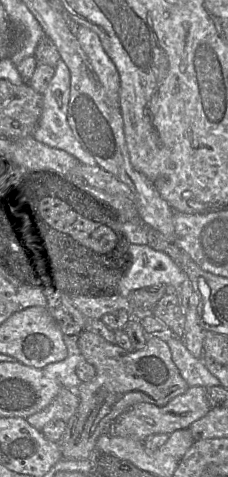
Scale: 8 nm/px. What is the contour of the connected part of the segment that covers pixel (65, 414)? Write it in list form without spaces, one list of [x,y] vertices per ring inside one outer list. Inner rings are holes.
[[[62,387],[53,401],[43,410],[25,418],[35,429],[42,432],[43,427],[52,420],[67,421],[74,415],[79,398],[74,390]]]

